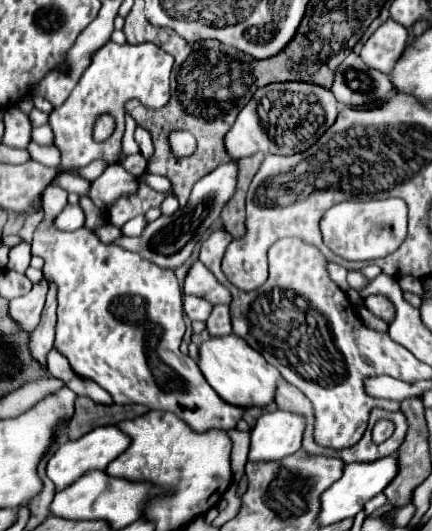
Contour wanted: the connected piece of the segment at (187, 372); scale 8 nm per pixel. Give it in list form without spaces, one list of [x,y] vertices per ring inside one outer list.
[[[48,187],[44,191],[42,209],[46,217],[32,239],[32,255],[44,259],[44,277],[58,285],[58,323],[54,349],[70,361],[70,367],[76,375],[96,381],[118,405],[140,403],[150,409],[170,411],[184,419],[194,431],[234,429],[244,411],[222,401],[200,373],[196,361],[178,349],[184,337],[184,315],[182,291],[174,271],[156,267],[156,263],[148,263],[146,259],[140,259],[140,255],[122,247],[110,243],[106,245],[86,227],[72,233],[56,229],[52,219],[58,215],[58,203],[66,203],[66,195],[68,193],[60,187]]]

